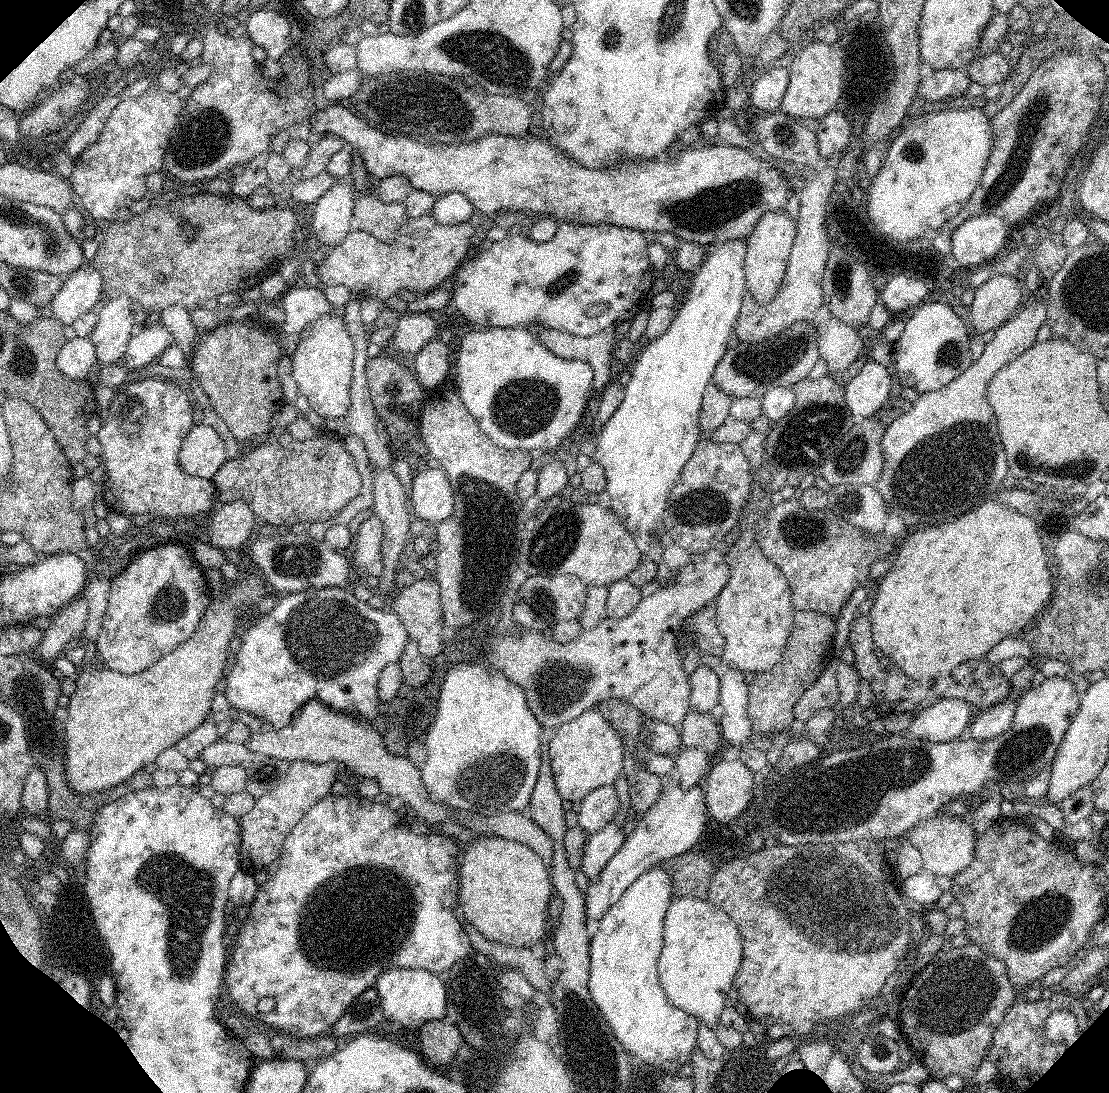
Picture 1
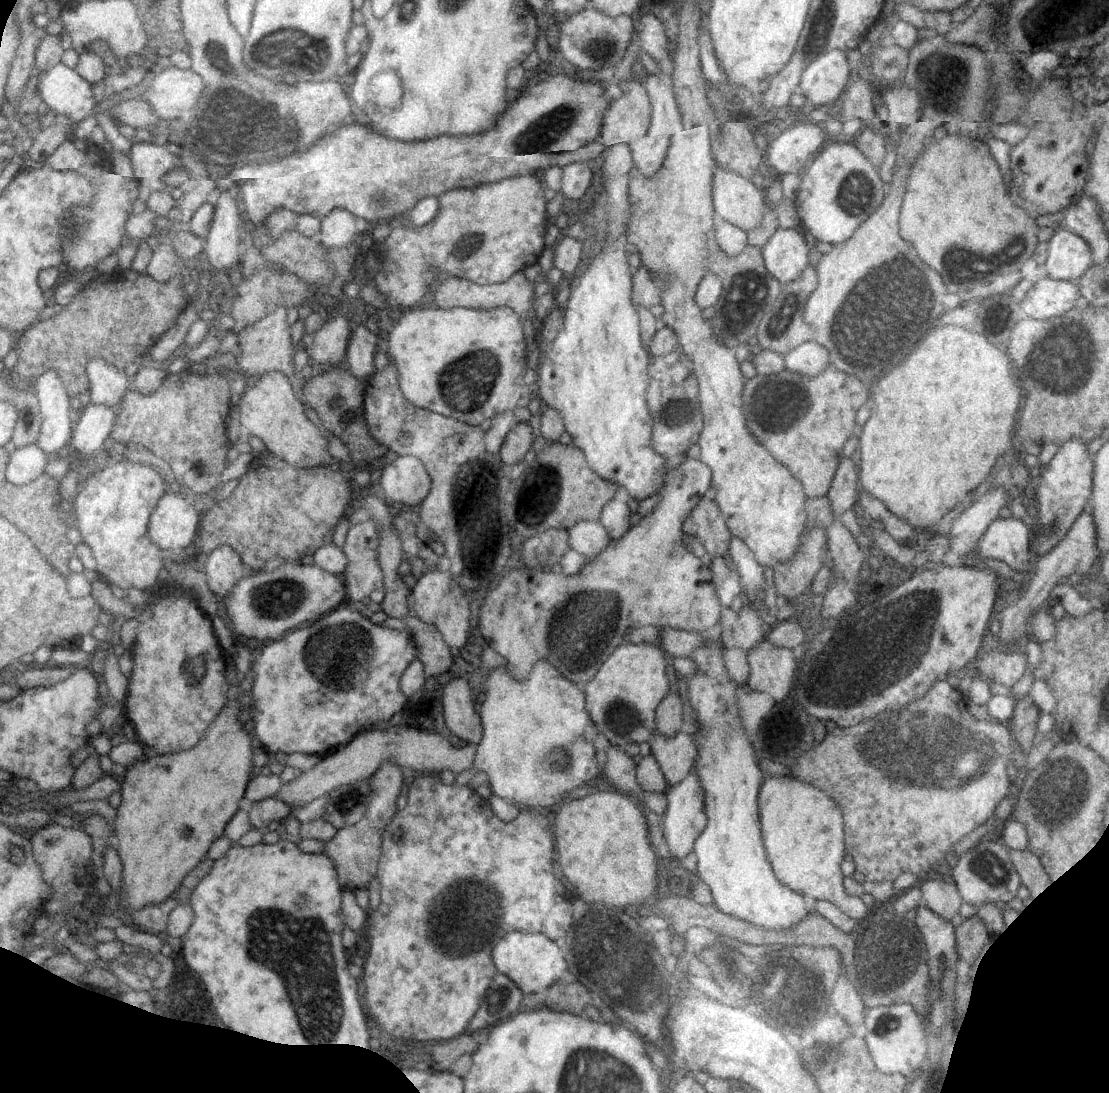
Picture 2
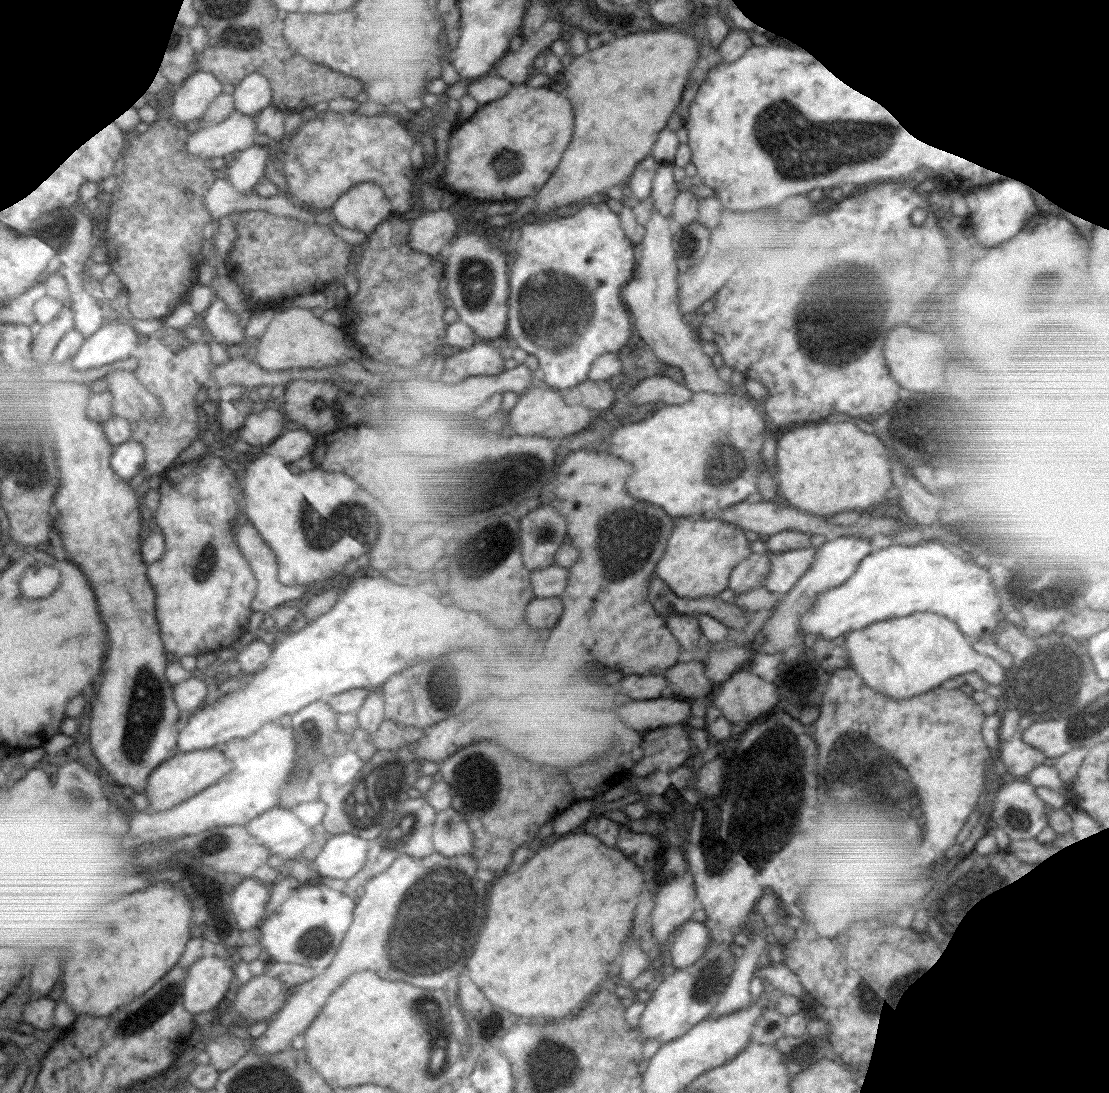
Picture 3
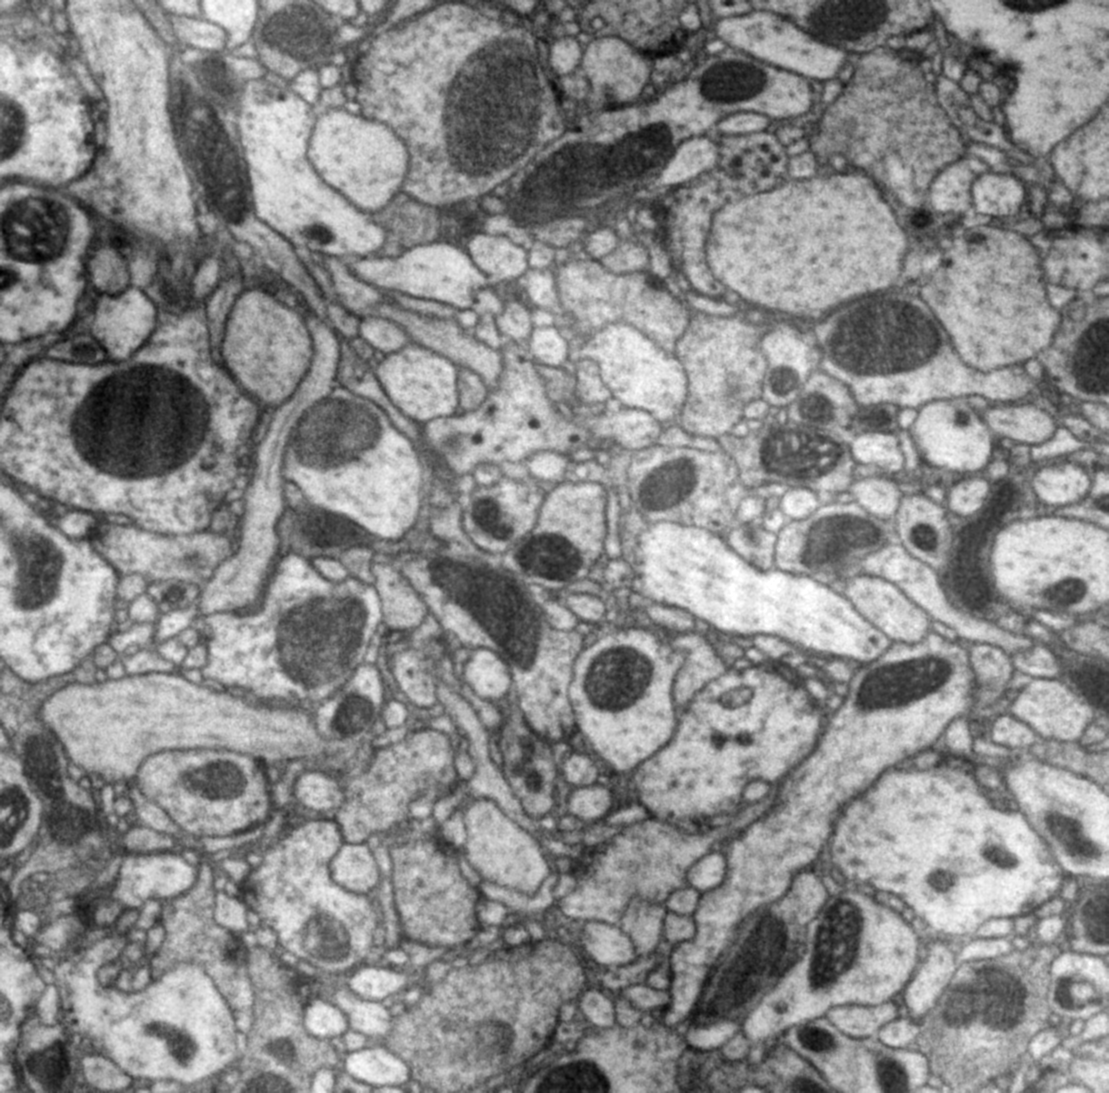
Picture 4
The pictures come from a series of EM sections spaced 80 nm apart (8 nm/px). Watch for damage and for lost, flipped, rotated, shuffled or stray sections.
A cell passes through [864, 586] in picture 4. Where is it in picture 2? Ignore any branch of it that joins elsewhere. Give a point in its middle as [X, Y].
[623, 129]

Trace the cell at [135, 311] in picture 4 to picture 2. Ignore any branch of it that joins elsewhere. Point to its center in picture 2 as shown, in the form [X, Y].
[534, 961]

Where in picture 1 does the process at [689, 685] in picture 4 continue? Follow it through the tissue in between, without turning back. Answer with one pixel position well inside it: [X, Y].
[595, 351]

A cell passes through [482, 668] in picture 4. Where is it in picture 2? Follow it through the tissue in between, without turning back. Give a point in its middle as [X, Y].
[406, 481]

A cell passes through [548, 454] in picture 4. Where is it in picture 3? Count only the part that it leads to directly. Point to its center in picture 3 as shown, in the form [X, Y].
[540, 614]

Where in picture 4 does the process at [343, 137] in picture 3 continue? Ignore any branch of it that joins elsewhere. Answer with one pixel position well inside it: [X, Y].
[318, 921]

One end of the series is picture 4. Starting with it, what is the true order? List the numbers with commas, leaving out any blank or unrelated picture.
4, 1, 3, 2

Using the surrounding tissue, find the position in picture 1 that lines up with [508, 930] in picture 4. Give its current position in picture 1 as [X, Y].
[270, 299]

